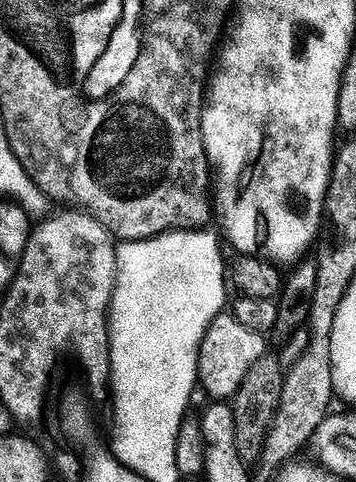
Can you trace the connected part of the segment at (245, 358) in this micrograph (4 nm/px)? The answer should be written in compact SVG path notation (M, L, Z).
M222 311L211 323L207 335L199 351L197 364L197 380L200 388L206 389L217 403L228 402L243 387L243 379L259 359L267 355L265 349L266 338L255 331L247 331L245 327L232 315L232 312Z

